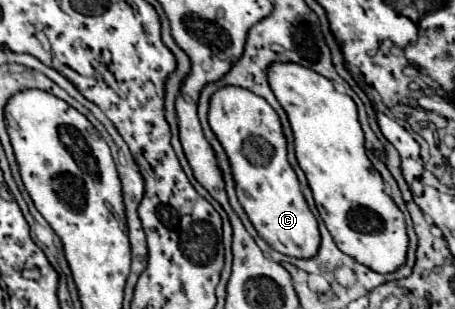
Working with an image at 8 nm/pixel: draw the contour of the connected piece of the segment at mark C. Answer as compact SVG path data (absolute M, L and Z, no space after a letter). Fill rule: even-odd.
M226 86L212 96L208 122L230 158L238 200L258 236L284 256L314 258L320 248L318 222L308 208L296 172L288 162L286 138L276 110L264 102L264 98L256 98L250 90Z

